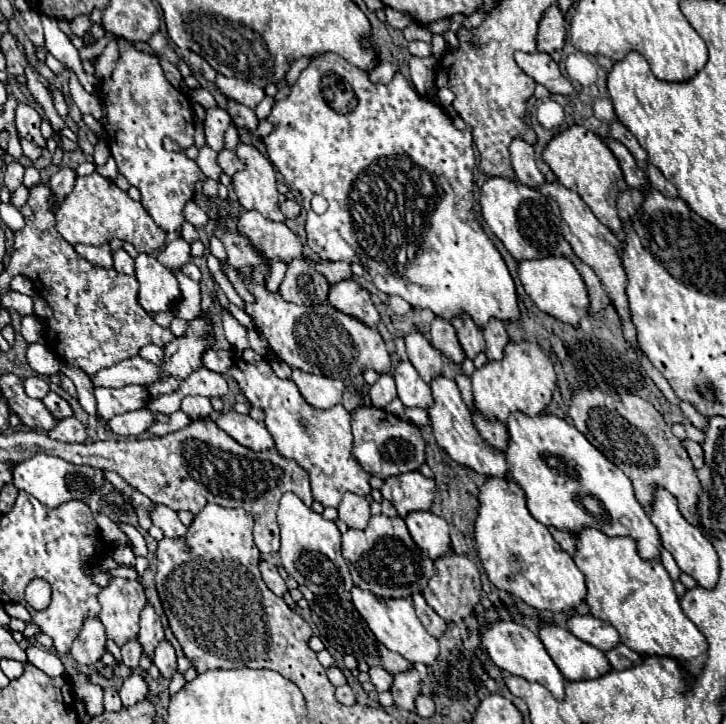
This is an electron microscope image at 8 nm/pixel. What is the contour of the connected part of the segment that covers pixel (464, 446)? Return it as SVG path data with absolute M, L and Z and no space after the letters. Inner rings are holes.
M437 376L437 378L431 382L431 392L433 392L433 406L429 408L429 420L431 420L431 428L433 428L433 434L435 434L437 444L439 444L455 462L459 462L459 464L469 466L469 468L473 468L475 472L485 474L485 476L505 478L507 472L509 472L505 454L503 454L501 450L493 448L491 444L487 444L487 442L479 436L477 428L475 428L473 422L471 422L471 412L469 412L467 404L463 402L461 392L459 392L455 380L445 378L445 376Z

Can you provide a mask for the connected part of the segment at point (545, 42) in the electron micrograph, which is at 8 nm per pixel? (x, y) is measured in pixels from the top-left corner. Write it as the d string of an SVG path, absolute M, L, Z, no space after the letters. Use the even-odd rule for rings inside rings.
M551 4L539 22L537 50L549 54L561 50L563 42L565 42L565 18L557 8L557 4Z

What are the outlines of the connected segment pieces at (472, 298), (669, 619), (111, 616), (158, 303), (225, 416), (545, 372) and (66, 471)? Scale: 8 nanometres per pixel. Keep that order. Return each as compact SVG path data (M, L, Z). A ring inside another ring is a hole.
M327 52L321 56L315 56L313 62L301 72L301 76L297 78L297 82L291 88L291 94L285 100L279 100L271 114L267 116L267 120L273 124L273 132L263 138L263 144L267 146L267 156L271 160L271 164L283 174L285 184L293 190L297 190L303 198L303 208L307 210L307 246L321 258L321 260L347 260L347 262L361 262L365 266L365 270L369 272L373 284L379 288L379 292L383 294L397 294L403 300L407 300L413 308L429 308L435 316L441 316L445 320L451 320L453 316L457 316L459 312L469 312L471 318L475 320L475 324L479 328L483 328L491 318L499 318L503 322L507 320L517 320L519 318L519 306L517 306L517 294L515 294L515 284L513 278L499 254L499 250L495 248L493 240L485 234L483 226L479 224L479 220L475 218L473 212L473 168L475 168L475 150L473 150L473 136L469 130L457 130L451 122L451 118L445 114L445 110L431 98L425 98L421 94L417 94L417 90L413 86L409 86L409 82L403 76L395 76L387 86L385 84L373 84L369 80L369 74L365 70L359 70L357 66L349 64L343 56ZM323 74L339 74L343 76L351 88L355 90L355 96L359 100L357 108L351 114L337 114L335 110L329 108L329 104L325 102L323 94L321 94L321 78ZM319 194L329 202L327 212L323 214L315 214L311 210L311 198Z
M583 528L575 536L577 548L573 560L585 576L585 602L591 614L615 626L627 648L639 654L677 658L689 674L699 674L707 656L707 640L683 614L673 590L673 580L661 562L643 560L631 536L607 536L595 528Z
M111 578L111 582L101 588L97 600L101 604L99 620L105 626L107 638L115 640L117 646L137 638L139 614L147 602L139 580Z
M149 254L135 258L135 276L139 280L139 304L149 314L171 310L181 296L177 278Z
M221 412L215 420L219 428L223 428L231 438L235 438L239 444L251 448L251 450L271 450L273 438L267 432L263 422L253 420L249 414L237 414L237 412Z
M509 342L503 360L489 360L483 368L475 370L473 376L473 400L475 406L501 422L507 420L509 412L521 410L527 416L541 414L551 402L555 390L555 370L551 358L535 342Z
M33 456L31 460L17 464L13 468L13 484L19 490L25 490L27 494L35 496L39 502L43 502L49 508L55 508L67 500L81 500L83 496L99 490L103 482L105 478L99 468L77 466L77 464L61 460L59 456Z

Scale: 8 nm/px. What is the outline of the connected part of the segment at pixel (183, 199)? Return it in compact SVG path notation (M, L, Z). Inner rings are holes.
M119 42L119 62L105 82L105 90L101 92L103 106L107 110L107 134L109 134L109 150L117 160L119 172L129 180L131 186L139 188L141 204L155 220L159 228L169 234L181 230L183 224L183 206L191 200L195 184L205 178L199 166L189 160L185 154L163 150L163 138L173 138L181 148L189 148L193 144L193 114L189 97L175 90L155 56L137 52L129 42Z

